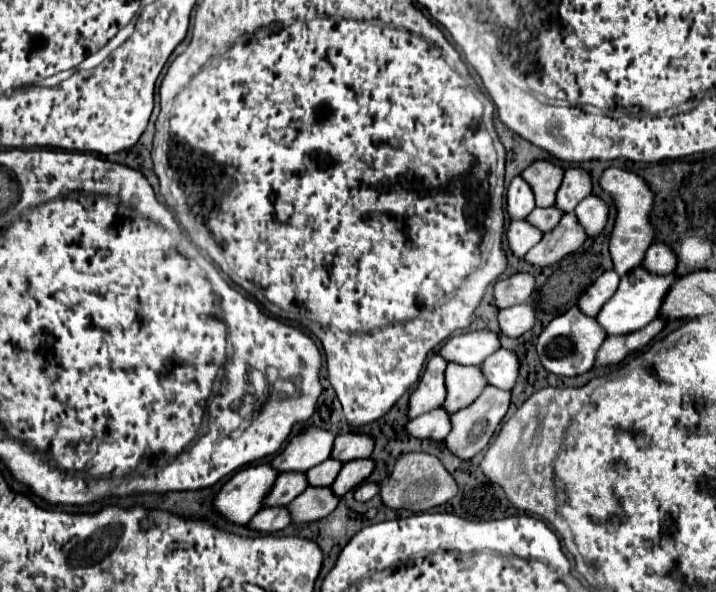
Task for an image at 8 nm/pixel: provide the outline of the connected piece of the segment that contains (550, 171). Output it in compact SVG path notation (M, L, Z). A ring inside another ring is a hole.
M535 160L533 164L529 164L529 168L523 170L521 174L533 194L535 194L535 204L537 206L553 206L555 204L555 194L561 186L561 180L563 180L563 168L549 162L549 160Z

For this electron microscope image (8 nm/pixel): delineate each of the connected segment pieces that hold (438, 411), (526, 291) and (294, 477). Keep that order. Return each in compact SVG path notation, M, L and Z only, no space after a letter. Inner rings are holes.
M435 408L429 414L421 414L407 424L407 430L415 438L431 438L431 440L445 440L451 432L449 414L445 408Z
M519 272L495 284L493 300L497 308L509 308L513 304L527 302L533 296L533 292L535 292L535 276L529 272Z
M283 472L265 498L265 506L285 506L295 500L307 486L309 482L305 480L303 472Z

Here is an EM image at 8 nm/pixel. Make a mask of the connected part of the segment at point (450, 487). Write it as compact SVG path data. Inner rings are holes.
M409 452L399 456L399 460L395 462L393 474L389 476L389 480L385 484L381 484L381 500L385 506L389 508L405 508L405 510L413 510L413 512L425 512L433 506L441 506L445 502L449 502L453 496L457 496L457 482L453 480L453 476L449 476L449 472L443 468L441 460L437 456L425 454L425 452Z

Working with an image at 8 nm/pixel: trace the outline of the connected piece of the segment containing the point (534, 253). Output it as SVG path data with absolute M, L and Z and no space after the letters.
M575 212L565 214L553 232L545 234L539 244L535 244L527 254L525 260L539 266L549 266L559 262L563 256L575 252L587 240L585 230L577 224Z

